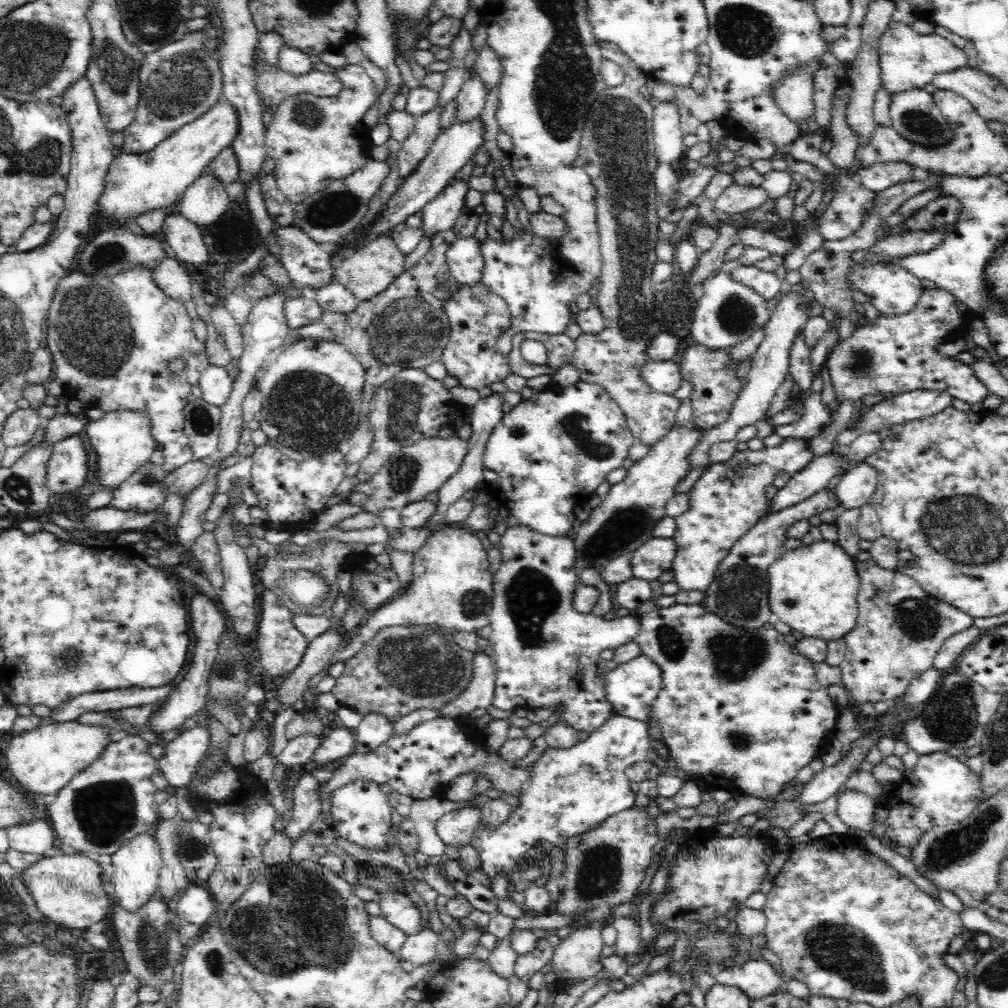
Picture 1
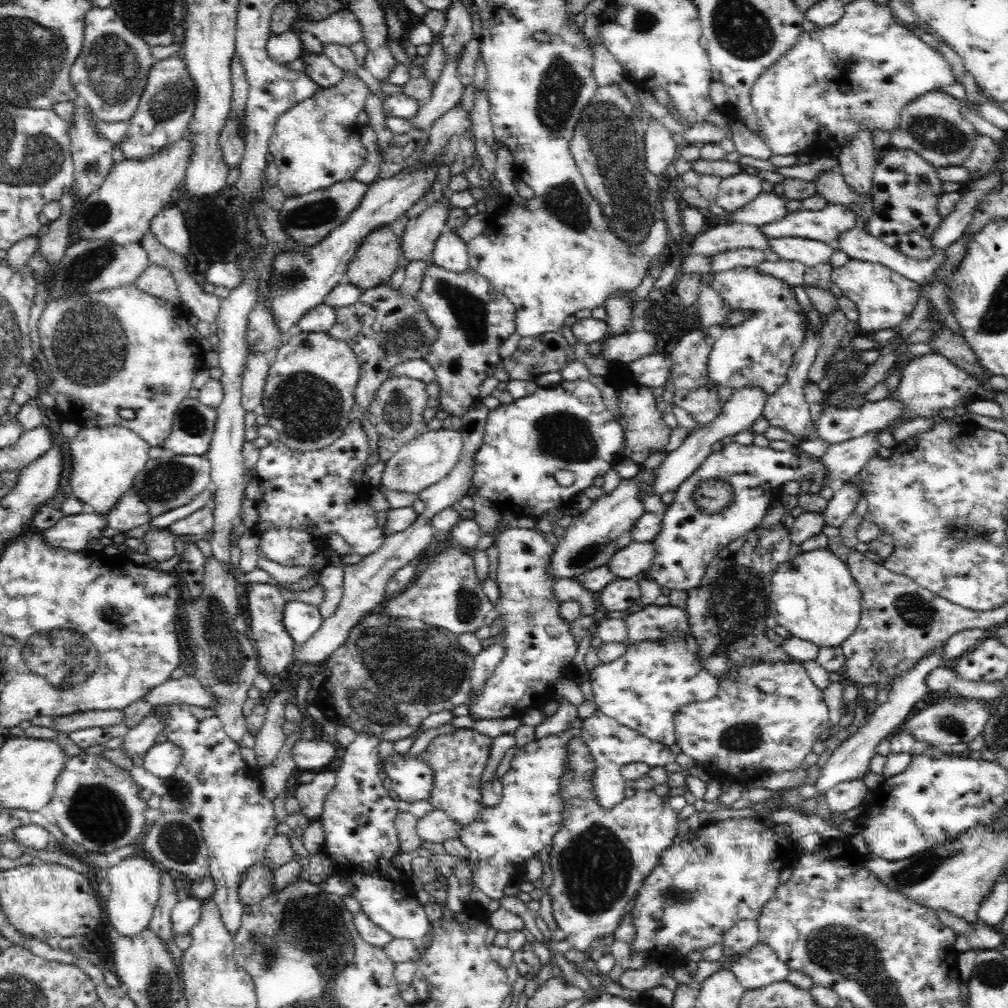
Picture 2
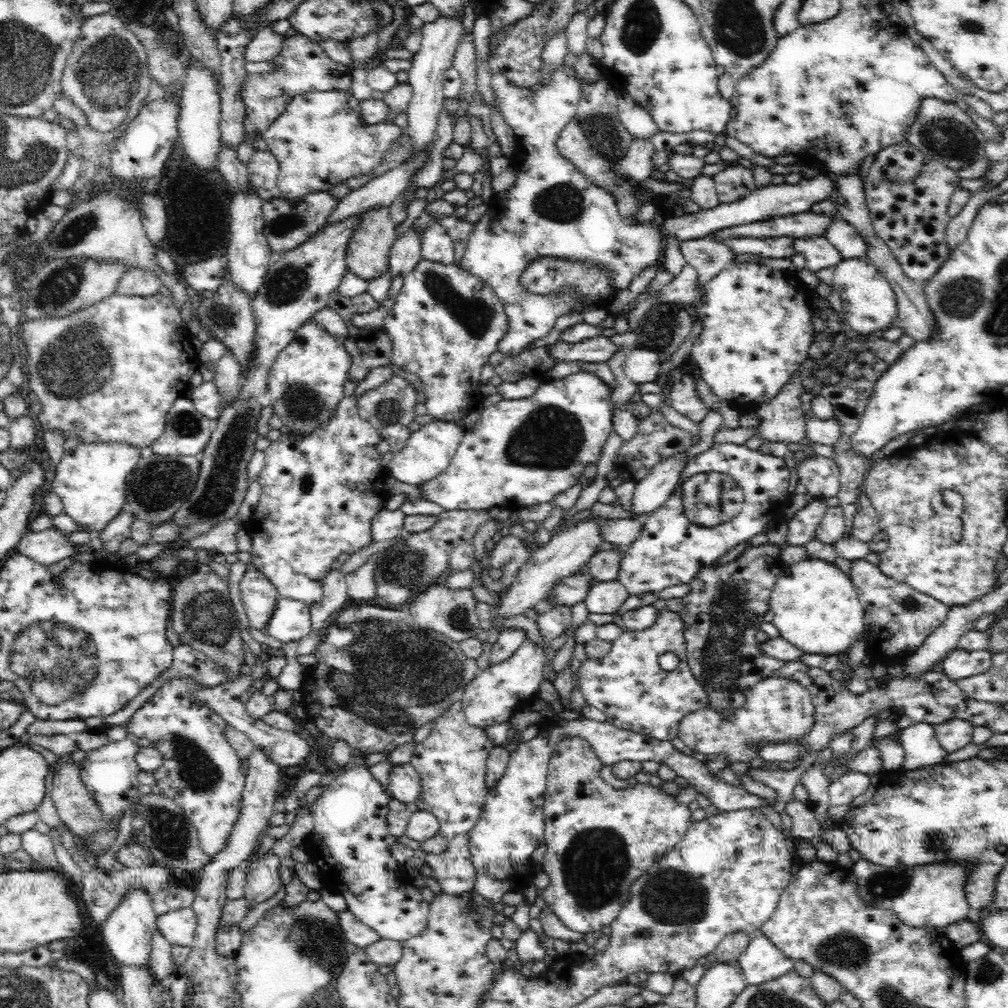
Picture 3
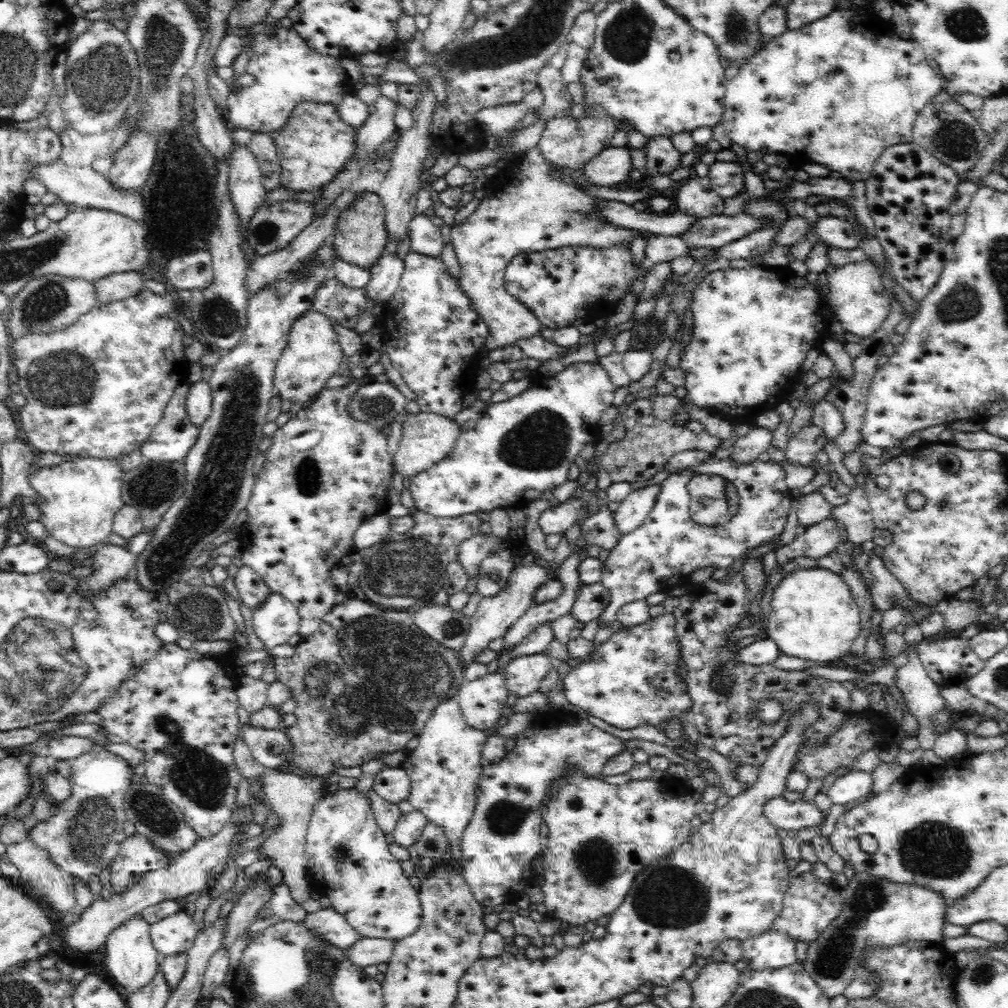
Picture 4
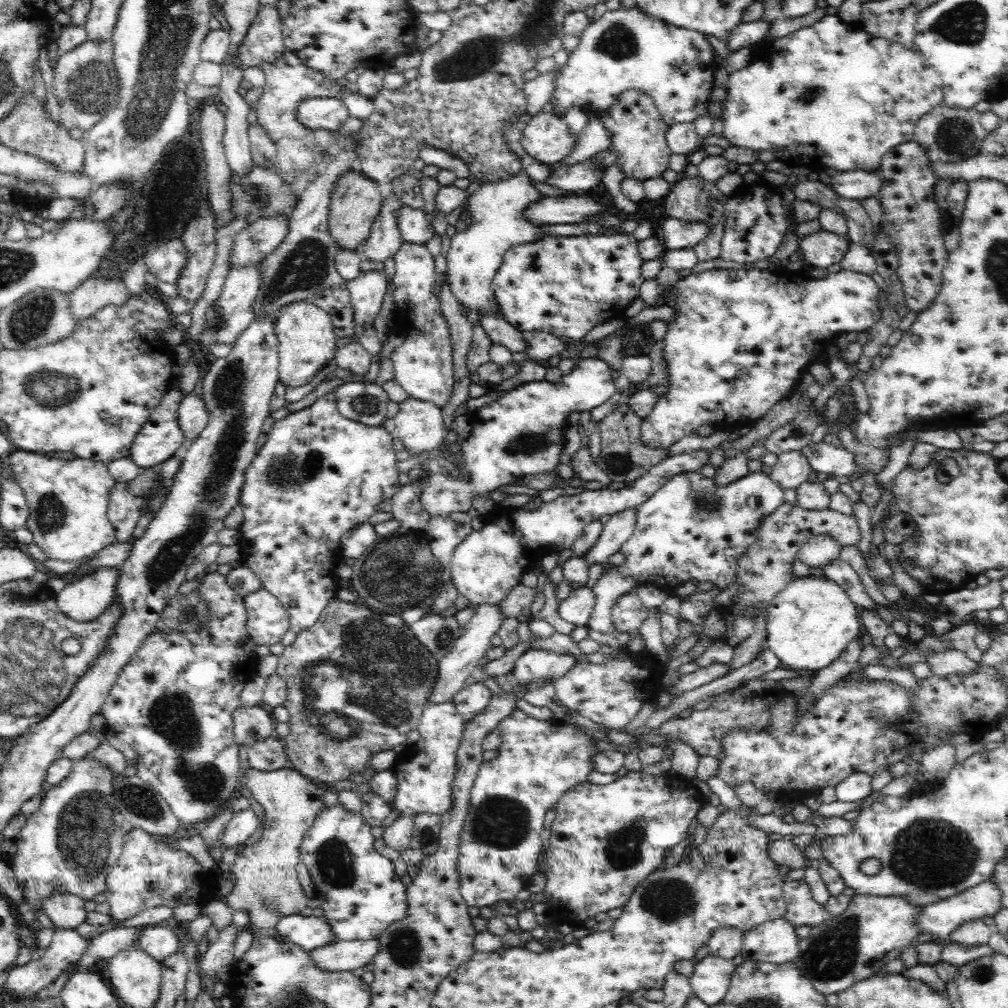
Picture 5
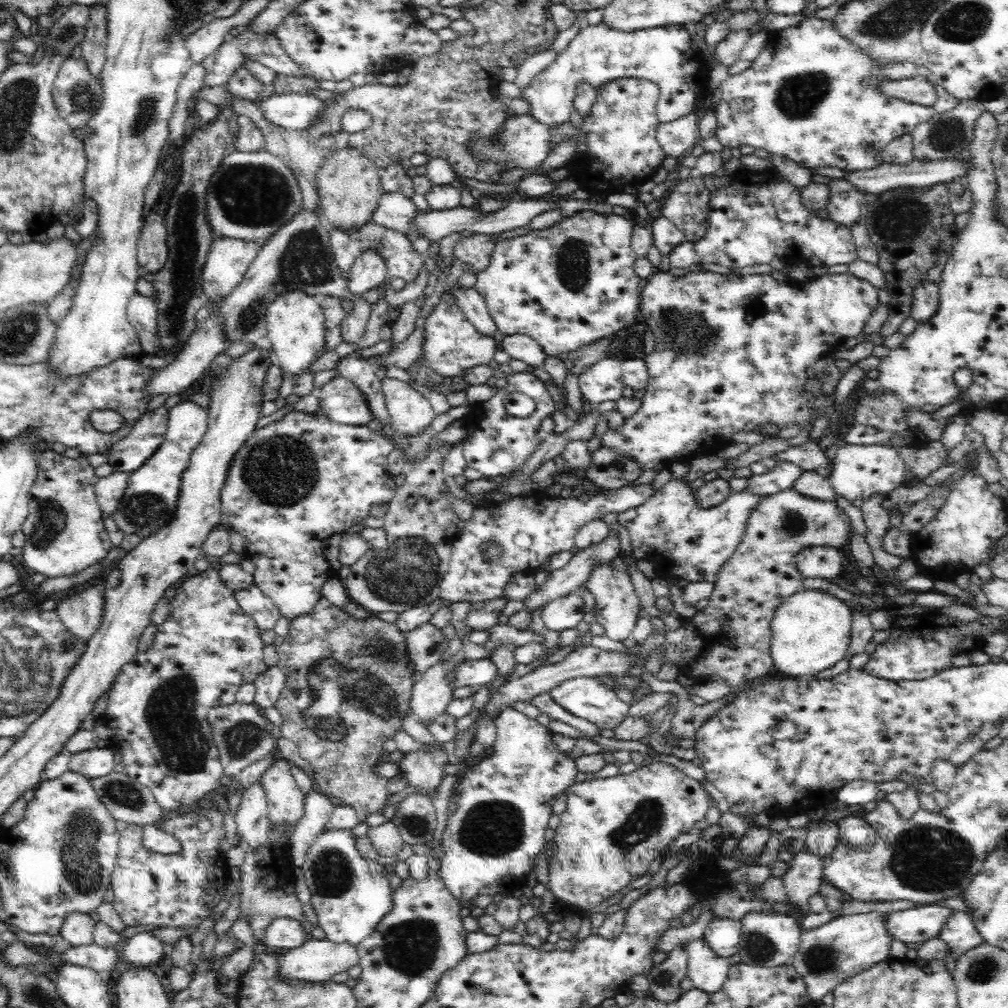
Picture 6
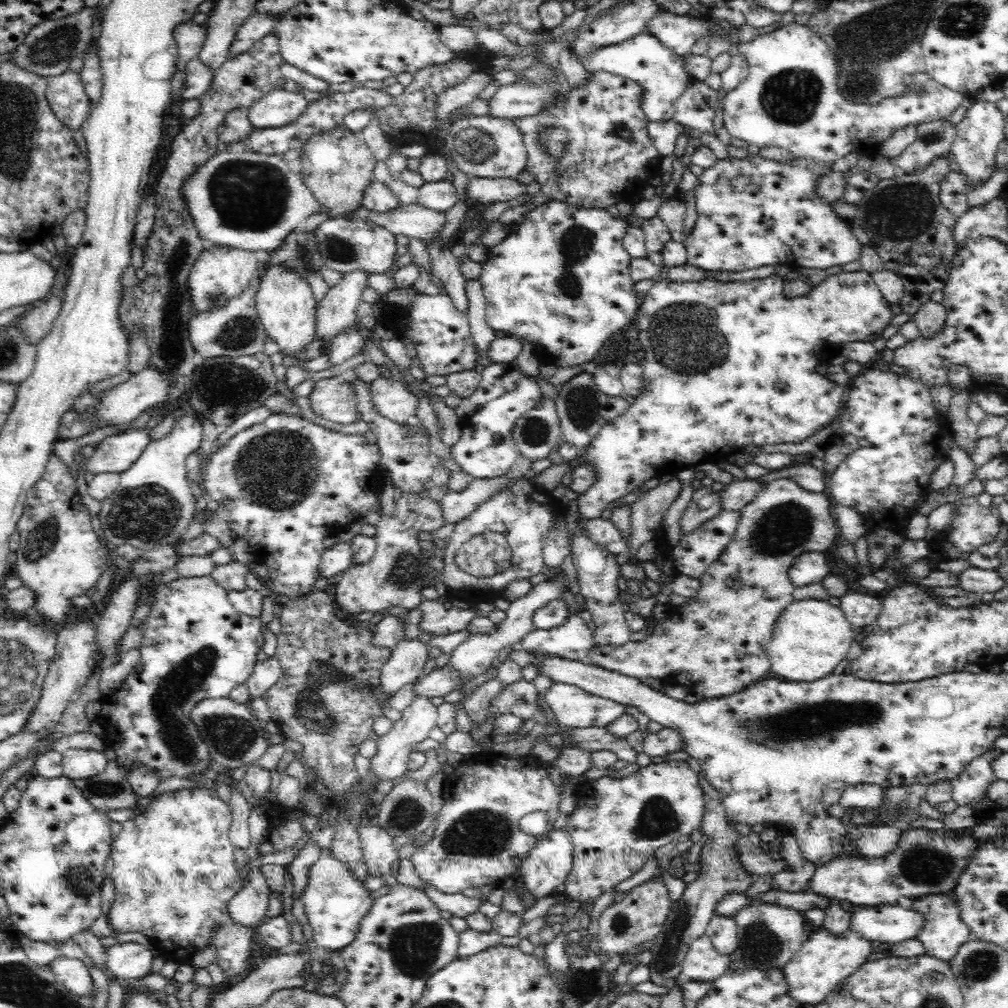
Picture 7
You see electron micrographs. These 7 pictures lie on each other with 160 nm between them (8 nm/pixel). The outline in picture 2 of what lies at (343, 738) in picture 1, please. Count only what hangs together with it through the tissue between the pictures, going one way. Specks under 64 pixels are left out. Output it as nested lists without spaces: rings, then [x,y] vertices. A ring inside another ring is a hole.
[[[327,737],[296,740],[290,750],[296,769],[306,771],[328,765],[338,753],[336,745]]]

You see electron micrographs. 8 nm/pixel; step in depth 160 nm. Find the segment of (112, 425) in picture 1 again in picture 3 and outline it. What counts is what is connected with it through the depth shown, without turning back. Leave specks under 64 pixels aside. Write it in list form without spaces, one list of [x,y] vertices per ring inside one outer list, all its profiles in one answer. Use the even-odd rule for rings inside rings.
[[[92,443],[80,444],[75,451],[64,453],[59,464],[55,466],[53,479],[50,483],[52,493],[60,499],[62,513],[69,516],[74,522],[82,527],[91,537],[102,532],[106,525],[122,512],[126,500],[126,476],[132,472],[134,464],[139,461],[137,448],[126,443]]]

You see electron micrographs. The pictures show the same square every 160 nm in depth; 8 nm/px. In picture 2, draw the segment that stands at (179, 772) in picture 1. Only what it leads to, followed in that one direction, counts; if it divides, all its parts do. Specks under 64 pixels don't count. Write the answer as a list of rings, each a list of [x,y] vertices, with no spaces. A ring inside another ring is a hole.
[[[170,741],[152,745],[143,755],[142,767],[150,774],[170,779],[181,760],[182,749]]]

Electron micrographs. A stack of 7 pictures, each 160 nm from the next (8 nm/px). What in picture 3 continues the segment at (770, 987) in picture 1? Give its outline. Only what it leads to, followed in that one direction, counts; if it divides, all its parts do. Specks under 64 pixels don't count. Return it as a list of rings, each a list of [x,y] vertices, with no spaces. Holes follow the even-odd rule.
[[[755,934],[739,956],[739,965],[746,984],[762,984],[774,980],[794,968],[791,958],[783,956],[769,938]]]

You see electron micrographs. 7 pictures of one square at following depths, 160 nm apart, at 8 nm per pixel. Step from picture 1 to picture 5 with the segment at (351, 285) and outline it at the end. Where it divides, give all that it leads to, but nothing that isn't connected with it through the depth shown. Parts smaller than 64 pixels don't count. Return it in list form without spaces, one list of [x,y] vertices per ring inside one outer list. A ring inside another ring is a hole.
[[[358,170],[344,172],[336,180],[334,190],[330,192],[330,206],[328,206],[329,233],[337,244],[341,248],[349,248],[350,250],[356,248],[356,246],[362,246],[383,202],[384,198],[376,180],[367,178]]]

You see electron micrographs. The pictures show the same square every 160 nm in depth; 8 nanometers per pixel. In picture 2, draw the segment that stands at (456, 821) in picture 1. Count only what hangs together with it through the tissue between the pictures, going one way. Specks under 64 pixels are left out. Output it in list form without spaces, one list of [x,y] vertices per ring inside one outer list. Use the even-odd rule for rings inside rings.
[[[433,809],[426,817],[417,820],[416,833],[422,841],[443,844],[446,840],[459,838],[461,827],[444,812]]]

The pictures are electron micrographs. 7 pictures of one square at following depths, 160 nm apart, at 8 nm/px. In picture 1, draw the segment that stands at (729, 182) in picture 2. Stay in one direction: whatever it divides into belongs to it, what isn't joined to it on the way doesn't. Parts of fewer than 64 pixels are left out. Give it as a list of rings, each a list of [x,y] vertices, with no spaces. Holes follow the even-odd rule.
[[[733,181],[717,196],[714,206],[726,214],[736,214],[752,210],[769,199],[768,193],[760,185],[742,186]]]

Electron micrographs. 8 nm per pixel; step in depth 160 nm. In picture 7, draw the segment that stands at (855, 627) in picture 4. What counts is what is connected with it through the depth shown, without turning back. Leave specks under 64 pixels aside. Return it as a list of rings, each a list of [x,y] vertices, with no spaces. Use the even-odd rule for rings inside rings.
[[[793,600],[780,613],[772,631],[772,640],[765,648],[772,675],[795,683],[820,680],[846,659],[855,634],[855,627],[840,607],[830,605],[825,600]]]

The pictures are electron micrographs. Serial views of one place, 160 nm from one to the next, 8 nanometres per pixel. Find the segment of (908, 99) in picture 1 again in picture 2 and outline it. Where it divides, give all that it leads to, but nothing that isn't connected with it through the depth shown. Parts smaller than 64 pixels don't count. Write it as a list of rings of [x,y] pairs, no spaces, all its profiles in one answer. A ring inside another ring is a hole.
[[[940,90],[927,92],[907,104],[900,113],[899,127],[891,134],[893,148],[909,148],[936,168],[963,165],[973,151],[980,134],[960,113],[962,99]]]

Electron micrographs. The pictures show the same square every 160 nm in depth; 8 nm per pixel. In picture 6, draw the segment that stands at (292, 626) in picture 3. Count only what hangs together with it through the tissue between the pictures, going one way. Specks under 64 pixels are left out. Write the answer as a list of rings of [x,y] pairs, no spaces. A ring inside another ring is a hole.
[[[252,583],[246,590],[234,592],[238,606],[255,620],[258,628],[264,630],[273,628],[281,616],[278,607],[261,591],[259,586]]]

